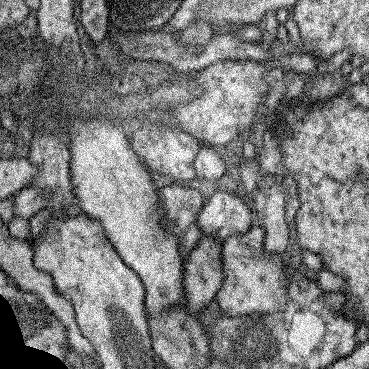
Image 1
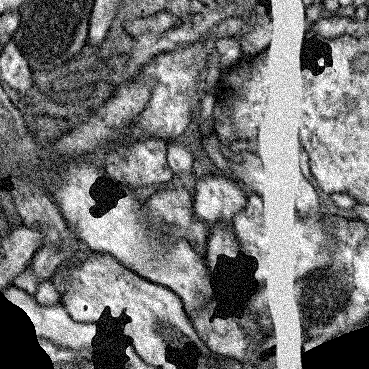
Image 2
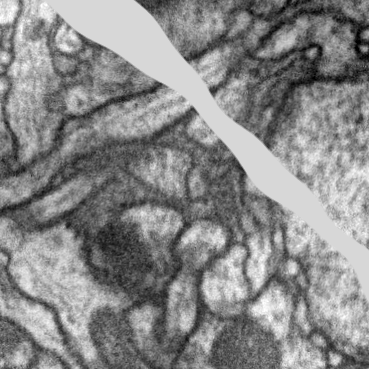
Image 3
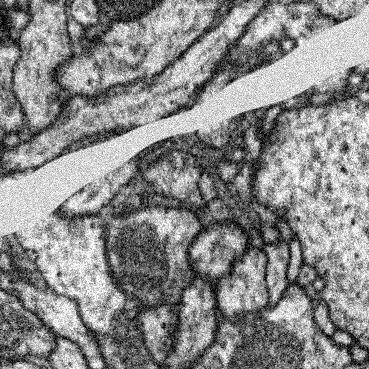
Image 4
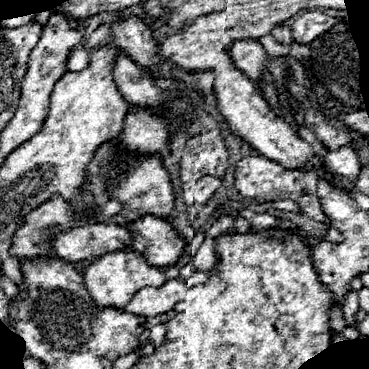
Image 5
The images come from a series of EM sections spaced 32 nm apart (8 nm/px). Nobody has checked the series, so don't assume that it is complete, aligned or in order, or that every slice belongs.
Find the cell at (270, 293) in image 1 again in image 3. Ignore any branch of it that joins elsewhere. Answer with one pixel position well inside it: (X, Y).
(223, 289)

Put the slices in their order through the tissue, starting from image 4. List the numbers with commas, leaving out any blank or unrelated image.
4, 3, 5, 2, 1

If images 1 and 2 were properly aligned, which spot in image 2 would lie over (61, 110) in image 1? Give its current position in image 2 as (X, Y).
(25, 168)

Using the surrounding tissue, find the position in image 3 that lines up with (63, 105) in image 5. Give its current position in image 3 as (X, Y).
(37, 285)

